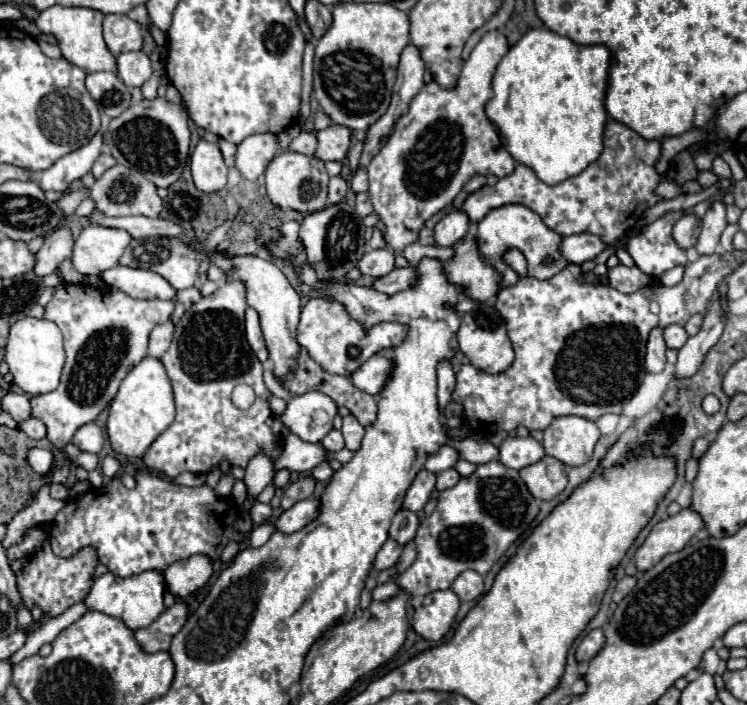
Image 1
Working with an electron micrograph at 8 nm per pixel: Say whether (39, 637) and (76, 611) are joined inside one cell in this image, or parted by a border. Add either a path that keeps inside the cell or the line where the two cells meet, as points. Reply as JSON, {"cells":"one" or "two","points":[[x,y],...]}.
{"cells":"one","points":[[58,623]]}

